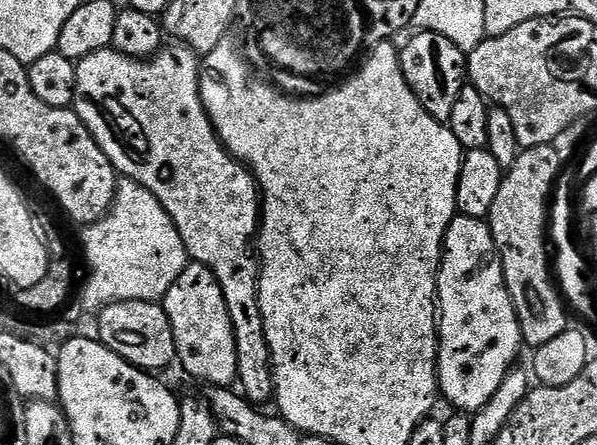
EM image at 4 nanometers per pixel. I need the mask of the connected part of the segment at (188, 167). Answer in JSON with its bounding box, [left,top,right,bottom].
[73,44,275,404]

